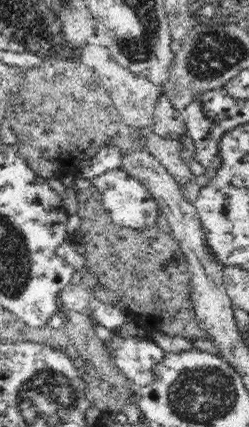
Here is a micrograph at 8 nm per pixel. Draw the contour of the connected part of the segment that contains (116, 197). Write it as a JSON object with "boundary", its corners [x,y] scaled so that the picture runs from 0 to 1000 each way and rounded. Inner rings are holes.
{"boundary":[[[490,391],[430,400],[361,422],[365,433],[378,433],[402,452],[410,487],[430,496],[430,511],[450,513],[450,522],[466,529],[562,541],[635,532],[635,508],[651,499],[647,480],[594,440],[574,438],[558,424],[514,419]]]}

